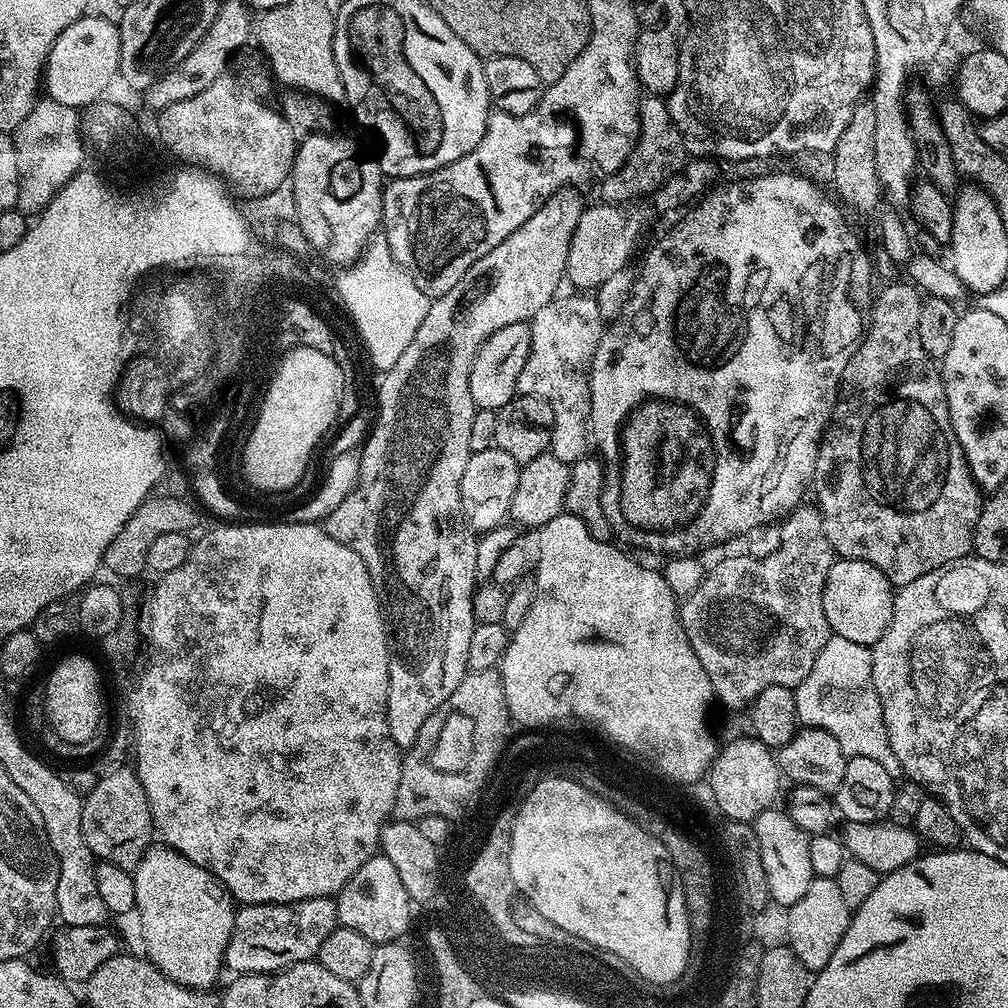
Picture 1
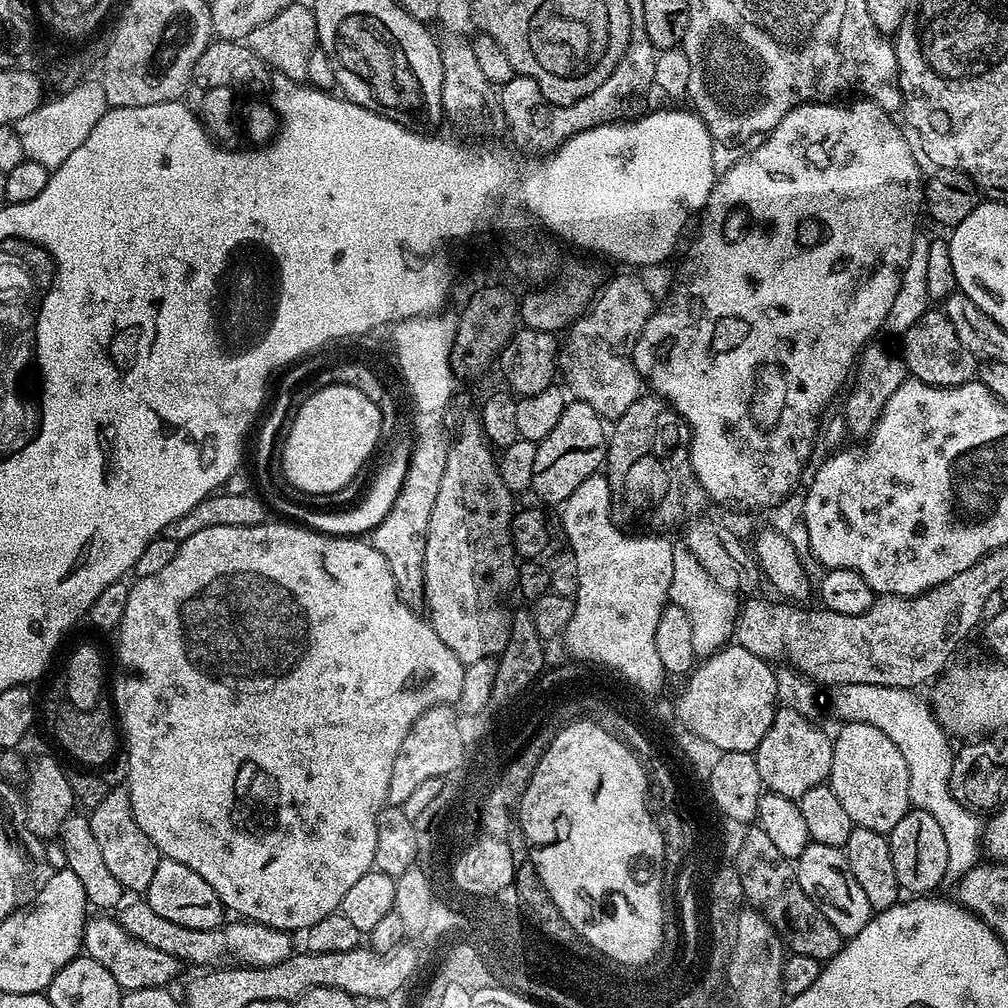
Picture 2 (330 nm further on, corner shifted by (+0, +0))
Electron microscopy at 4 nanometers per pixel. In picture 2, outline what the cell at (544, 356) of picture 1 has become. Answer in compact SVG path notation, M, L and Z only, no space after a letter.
M616 276L604 289L601 287L599 289L598 295L589 303L586 311L567 329L566 335L568 335L568 357L563 357L562 360L562 380L564 376L563 383L566 385L567 391L571 393L573 397L582 402L586 402L590 406L594 406L594 410L607 421L615 422L622 414L626 413L629 409L630 404L638 399L642 395L642 388L640 388L640 376L636 371L638 371L638 365L633 360L633 356L636 350L636 343L638 338L642 334L642 330L646 326L648 319L652 317L654 311L654 303L652 304L652 296L648 293L648 288L639 280L636 276Z

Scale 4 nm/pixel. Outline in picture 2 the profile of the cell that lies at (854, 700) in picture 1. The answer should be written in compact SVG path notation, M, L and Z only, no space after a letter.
M841 684L835 689L832 696L832 708L841 716L844 722L866 722L870 726L878 726L894 746L898 746L898 751L902 754L906 762L906 770L910 770L910 798L915 807L926 810L934 822L938 822L938 827L945 836L947 852L947 872L943 875L942 886L946 888L955 887L962 876L969 872L979 863L982 846L982 820L973 809L962 806L958 798L950 790L950 770L952 769L952 758L954 748L951 748L950 737L940 725L934 713L932 713L929 701L924 700L919 695L919 691L911 688L895 688L894 686L878 686L877 684Z

